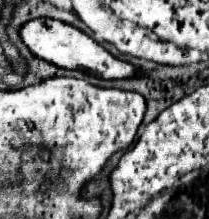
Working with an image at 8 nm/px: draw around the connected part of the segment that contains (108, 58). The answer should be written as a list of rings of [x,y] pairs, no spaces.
[[[36,18],[30,20],[28,24],[22,26],[20,36],[24,44],[42,60],[52,62],[58,68],[66,70],[84,70],[90,74],[96,74],[102,80],[122,80],[122,78],[134,78],[138,76],[136,66],[114,58],[110,52],[106,52],[98,42],[94,42],[88,34],[80,32],[78,28],[64,24],[60,20],[50,20],[50,18]]]

